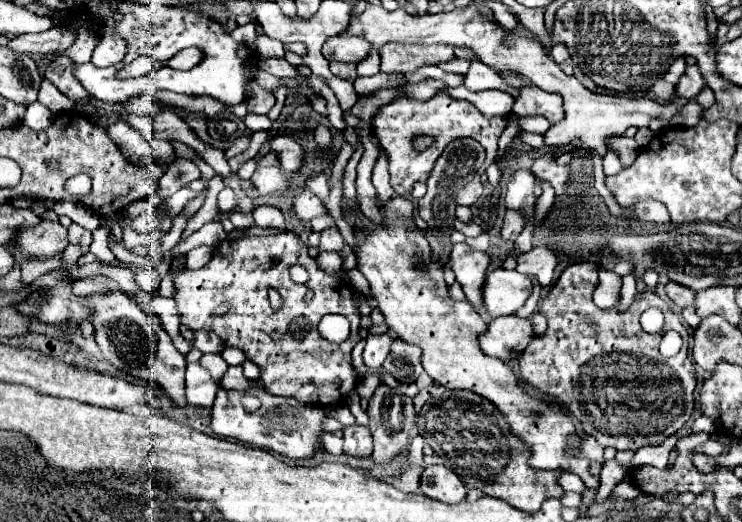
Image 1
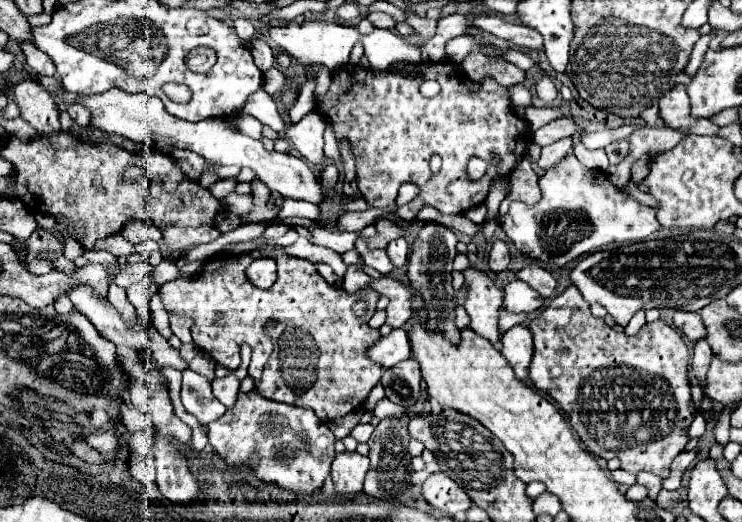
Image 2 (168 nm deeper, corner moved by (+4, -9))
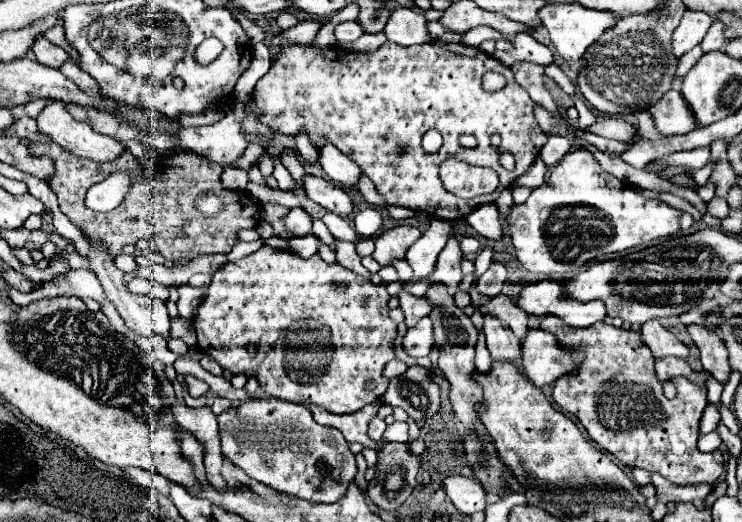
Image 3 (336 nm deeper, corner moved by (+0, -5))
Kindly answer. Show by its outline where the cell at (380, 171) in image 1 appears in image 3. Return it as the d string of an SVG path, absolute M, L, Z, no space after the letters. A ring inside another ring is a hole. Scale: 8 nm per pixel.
M402 226L388 228L380 236L374 238L376 250L372 256L378 260L380 266L386 266L386 264L390 264L392 258L404 258L408 246L414 244L420 236L422 236L422 232L414 226L410 226L410 228L402 228Z

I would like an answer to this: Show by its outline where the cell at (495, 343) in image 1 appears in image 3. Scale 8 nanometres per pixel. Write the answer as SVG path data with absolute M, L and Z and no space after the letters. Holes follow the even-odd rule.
M528 328L522 342L520 370L536 384L552 384L558 376L570 374L578 368L582 354L568 354L560 348L558 340L542 328Z

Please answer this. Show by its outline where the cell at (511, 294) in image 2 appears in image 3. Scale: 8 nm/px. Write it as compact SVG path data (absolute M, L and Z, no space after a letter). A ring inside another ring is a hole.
M560 278L524 284L518 296L518 306L524 312L536 314L536 316L554 314L558 318L564 318L564 322L574 328L586 328L606 318L604 302L592 300L592 302L580 304L578 300L568 298L560 284L562 284Z

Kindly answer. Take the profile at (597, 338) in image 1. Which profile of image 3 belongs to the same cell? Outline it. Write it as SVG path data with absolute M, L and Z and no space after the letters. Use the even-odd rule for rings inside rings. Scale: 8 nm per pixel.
M542 316L540 328L546 332L552 332L566 352L584 352L584 360L580 362L580 370L560 376L560 380L554 380L554 402L566 412L574 414L590 438L604 450L616 456L618 462L626 466L638 466L648 472L658 472L666 480L686 486L686 484L714 484L720 474L724 472L724 454L722 452L700 452L698 450L698 422L702 418L702 412L708 404L706 392L692 382L688 382L686 376L672 378L676 386L676 396L666 398L664 386L656 376L654 364L656 358L652 356L652 350L640 340L640 332L624 330L610 326L606 322L596 322L588 328L570 328L566 326L562 330L562 320L558 316Z

